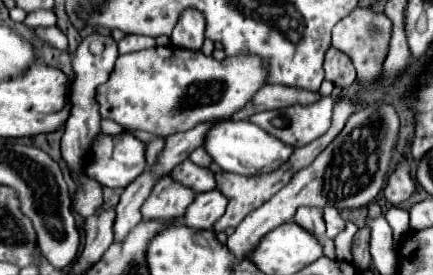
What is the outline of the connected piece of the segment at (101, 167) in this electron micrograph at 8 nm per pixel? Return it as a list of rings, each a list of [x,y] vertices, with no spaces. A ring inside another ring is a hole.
[[[122,132],[118,136],[98,136],[94,156],[86,164],[86,174],[104,186],[126,188],[146,170],[146,144]]]

